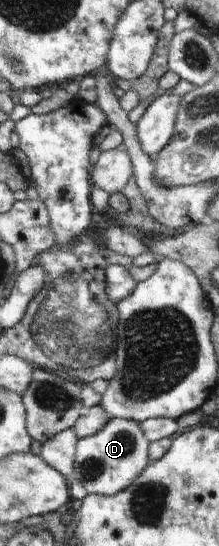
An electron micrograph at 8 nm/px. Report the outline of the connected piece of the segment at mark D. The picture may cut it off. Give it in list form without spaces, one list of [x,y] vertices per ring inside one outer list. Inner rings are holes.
[[[128,418],[110,419],[100,432],[79,438],[76,442],[74,479],[84,486],[88,494],[114,496],[128,489],[150,464],[149,448],[150,440],[146,438],[140,423]]]

